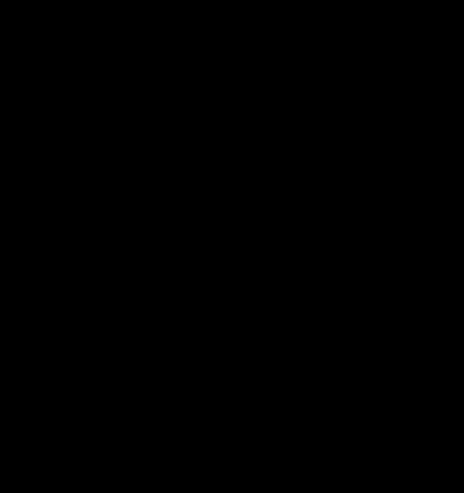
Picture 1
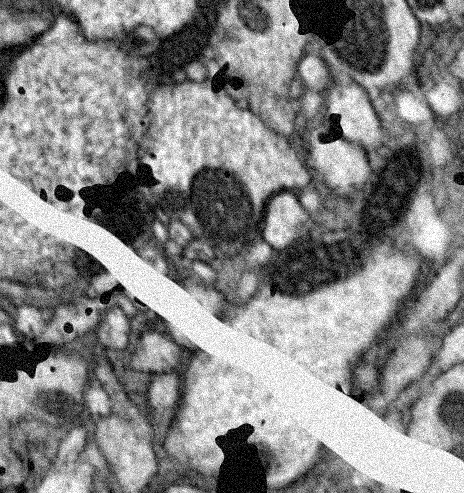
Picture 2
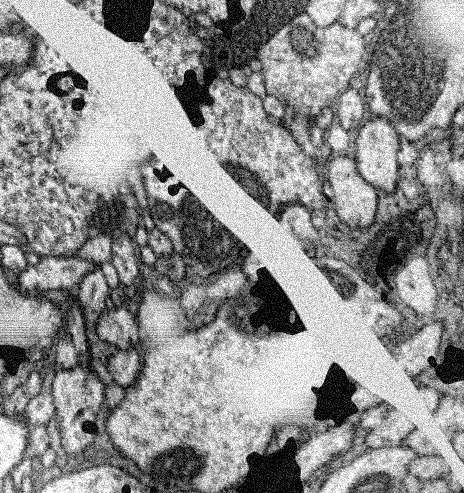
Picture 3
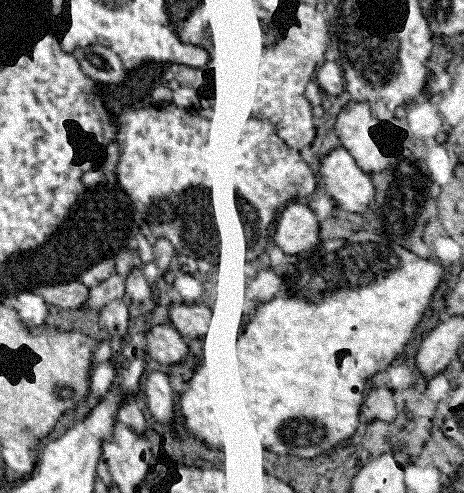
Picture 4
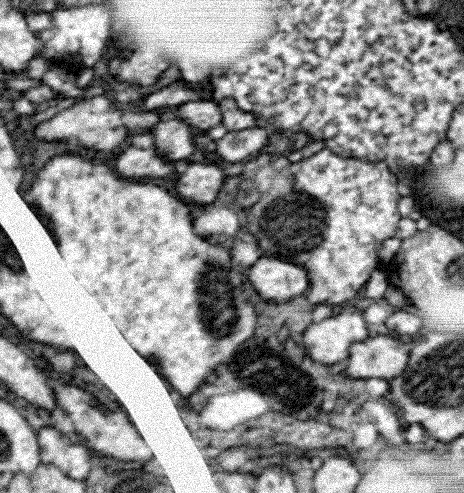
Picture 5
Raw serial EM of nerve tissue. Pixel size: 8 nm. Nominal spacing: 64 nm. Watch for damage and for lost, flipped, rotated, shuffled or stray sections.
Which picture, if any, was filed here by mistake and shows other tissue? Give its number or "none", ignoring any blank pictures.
none

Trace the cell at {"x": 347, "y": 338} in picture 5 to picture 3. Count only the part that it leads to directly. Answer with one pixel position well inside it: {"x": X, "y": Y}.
{"x": 356, "y": 203}

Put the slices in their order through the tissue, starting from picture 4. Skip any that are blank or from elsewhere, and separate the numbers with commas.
4, 2, 3, 5

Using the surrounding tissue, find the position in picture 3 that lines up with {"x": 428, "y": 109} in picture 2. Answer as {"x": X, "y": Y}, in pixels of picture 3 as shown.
{"x": 449, "y": 177}

